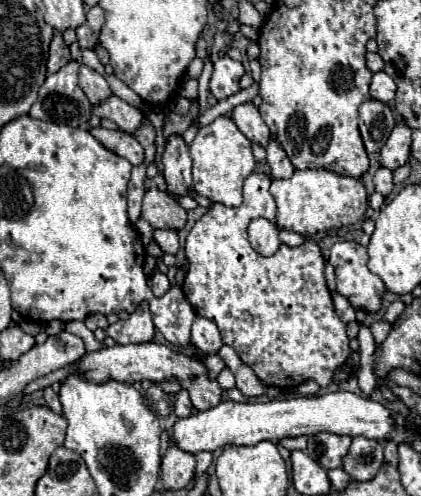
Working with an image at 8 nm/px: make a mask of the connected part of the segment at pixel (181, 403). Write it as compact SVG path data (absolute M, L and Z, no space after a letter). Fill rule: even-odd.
M180 389L176 395L176 403L174 403L174 415L176 417L188 417L192 415L192 401L186 389Z

